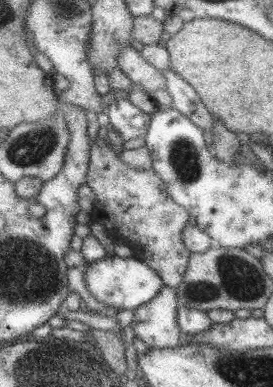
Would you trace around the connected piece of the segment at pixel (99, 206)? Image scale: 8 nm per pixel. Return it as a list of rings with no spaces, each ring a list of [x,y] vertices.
[[[93,131],[91,137],[91,158],[85,172],[85,183],[92,190],[95,200],[92,204],[90,222],[103,224],[106,234],[113,239],[124,239],[137,258],[145,261],[147,266],[161,279],[165,286],[175,288],[183,280],[183,271],[189,260],[189,251],[182,243],[182,230],[189,220],[188,212],[166,193],[163,181],[153,169],[147,171],[133,169],[118,160],[111,145],[101,132]]]

